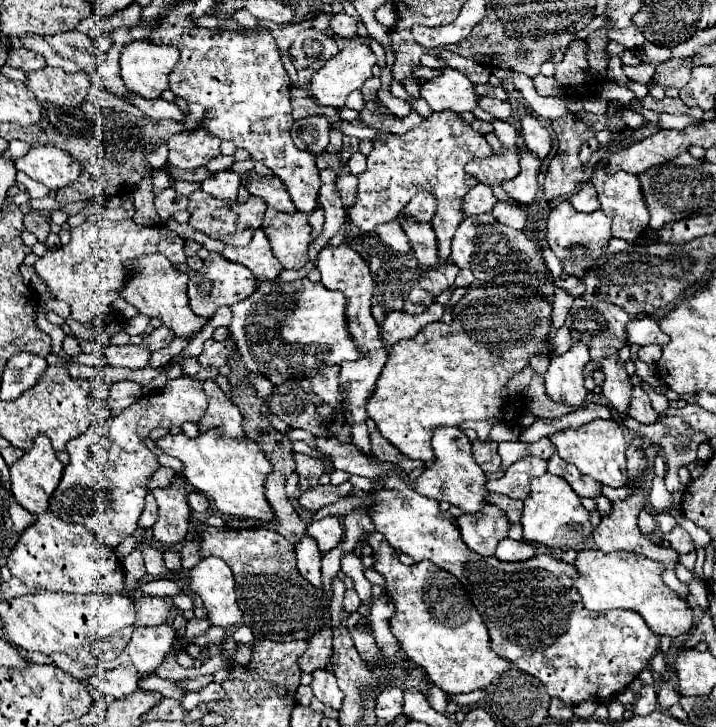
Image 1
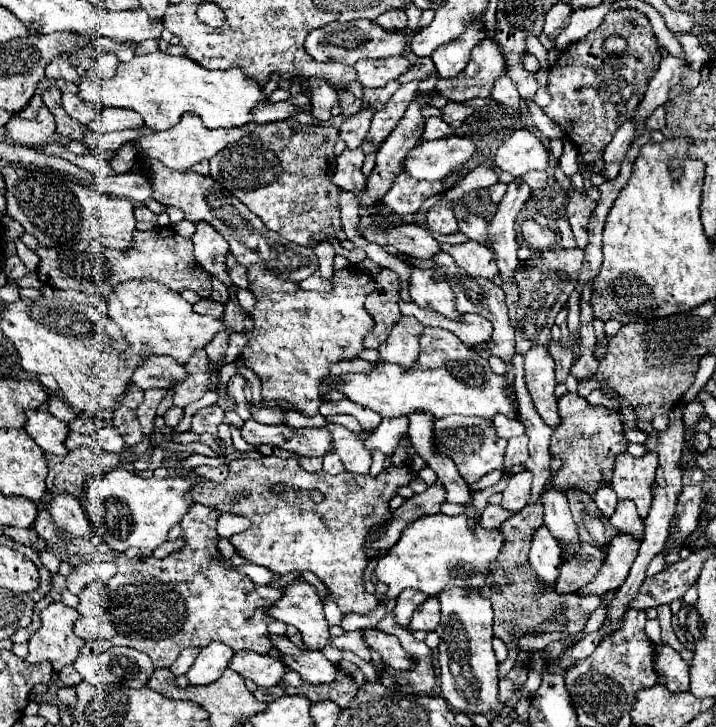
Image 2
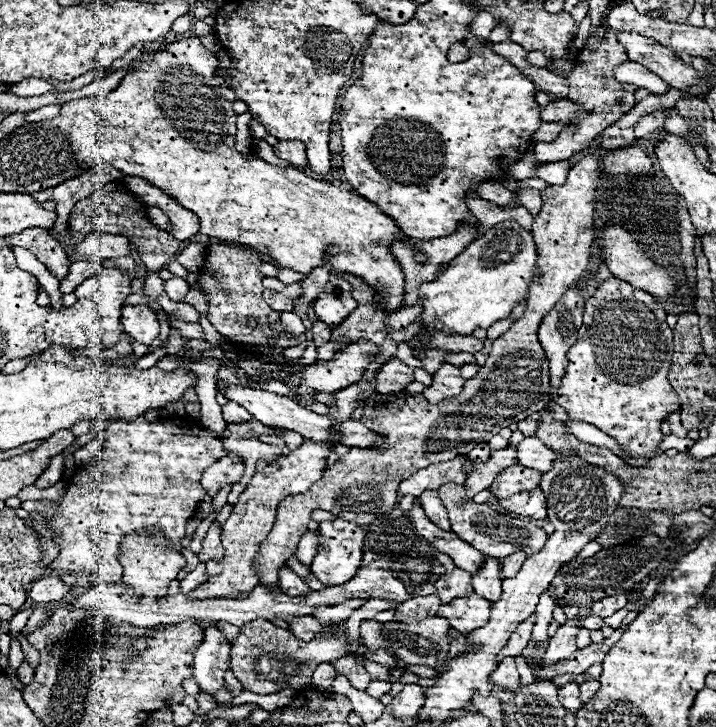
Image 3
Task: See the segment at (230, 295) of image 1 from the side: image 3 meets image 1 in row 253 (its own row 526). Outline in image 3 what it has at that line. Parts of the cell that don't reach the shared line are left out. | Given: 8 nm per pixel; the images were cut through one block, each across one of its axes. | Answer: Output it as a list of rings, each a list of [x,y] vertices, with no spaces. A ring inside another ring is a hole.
[[[210,526],[206,538],[204,538],[204,544],[202,544],[202,550],[198,554],[200,562],[208,562],[208,560],[222,560],[224,556],[224,548],[220,544],[220,536],[222,536],[222,528],[218,526]]]

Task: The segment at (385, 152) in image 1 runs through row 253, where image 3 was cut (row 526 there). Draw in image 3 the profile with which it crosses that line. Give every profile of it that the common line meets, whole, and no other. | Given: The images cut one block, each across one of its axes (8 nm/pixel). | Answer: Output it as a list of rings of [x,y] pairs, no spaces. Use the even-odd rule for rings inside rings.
[[[426,490],[418,500],[420,500],[426,516],[428,516],[436,526],[440,526],[440,528],[444,528],[444,530],[450,530],[450,522],[448,522],[448,516],[446,516],[446,508],[442,506],[436,490]]]

